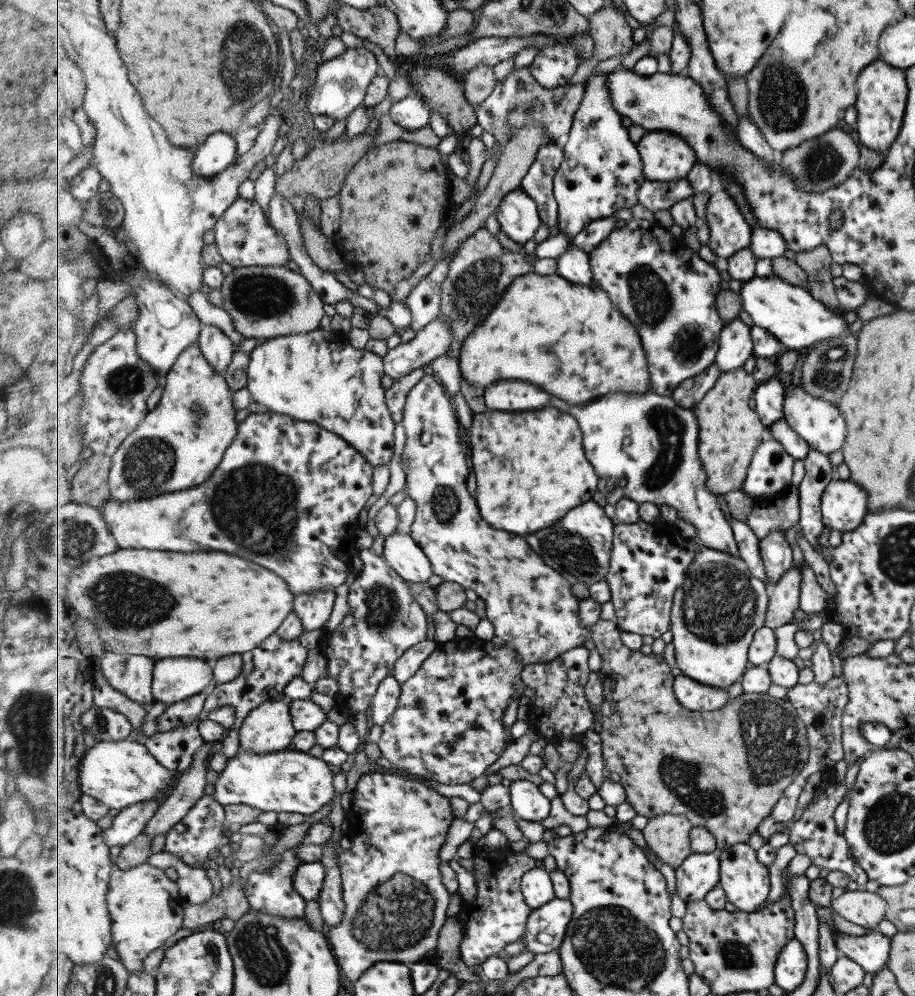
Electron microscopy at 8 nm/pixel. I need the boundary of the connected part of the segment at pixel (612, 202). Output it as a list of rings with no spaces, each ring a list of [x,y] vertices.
[[[599,72],[586,82],[587,91],[576,113],[571,133],[562,142],[565,162],[555,174],[554,195],[558,199],[559,206],[558,232],[565,231],[573,238],[591,224],[591,221],[609,218],[621,209],[630,209],[633,205],[637,205],[640,202],[639,188],[646,181],[638,143],[631,139],[629,128],[625,128],[621,122],[623,116],[613,105],[613,95],[607,80],[609,80],[609,73]]]

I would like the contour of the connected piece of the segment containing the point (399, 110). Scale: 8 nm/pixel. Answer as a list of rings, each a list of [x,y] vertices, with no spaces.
[[[411,94],[393,103],[389,114],[396,124],[410,132],[414,132],[429,126],[432,112],[429,106],[430,104],[427,101]]]

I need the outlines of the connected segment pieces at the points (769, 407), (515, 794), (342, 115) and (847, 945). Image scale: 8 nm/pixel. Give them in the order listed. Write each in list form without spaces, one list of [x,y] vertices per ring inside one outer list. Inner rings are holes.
[[[777,377],[759,384],[755,391],[756,408],[767,428],[785,416],[786,389]]]
[[[516,780],[509,787],[512,807],[517,816],[523,820],[539,823],[549,818],[551,799],[539,790],[539,785],[529,780]]]
[[[355,47],[338,58],[325,61],[316,70],[313,93],[308,102],[309,113],[329,116],[336,121],[347,120],[355,109],[363,106],[369,85],[380,71],[377,56],[367,48]]]
[[[877,929],[870,930],[862,936],[839,933],[834,938],[838,953],[850,962],[856,963],[865,973],[875,974],[885,968],[890,938]]]

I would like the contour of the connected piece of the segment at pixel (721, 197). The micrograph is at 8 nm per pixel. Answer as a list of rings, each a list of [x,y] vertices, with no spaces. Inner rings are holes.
[[[718,186],[711,192],[706,218],[711,228],[709,247],[716,257],[729,260],[741,250],[750,248],[755,228],[725,188]]]

